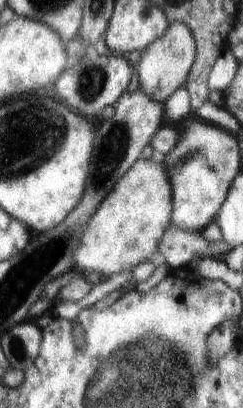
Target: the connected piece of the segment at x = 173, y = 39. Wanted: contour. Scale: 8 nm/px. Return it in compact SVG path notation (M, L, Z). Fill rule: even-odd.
M179 21L168 24L167 31L141 52L141 60L137 65L138 87L153 101L164 104L174 91L186 84L191 66L195 63L195 55L197 51L191 29Z

